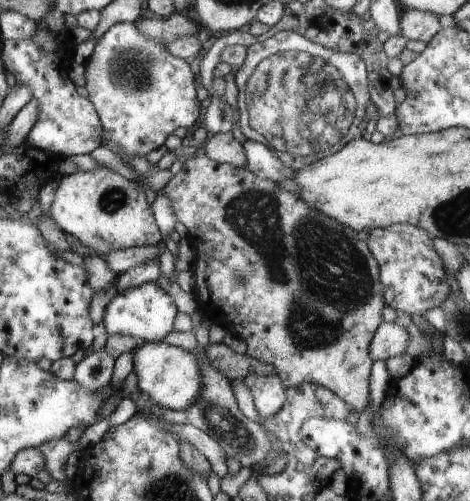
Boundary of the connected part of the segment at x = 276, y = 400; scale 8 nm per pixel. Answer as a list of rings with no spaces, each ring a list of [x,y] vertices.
[[[249,374],[242,381],[251,390],[255,408],[263,418],[275,416],[283,408],[287,400],[286,388],[277,374],[269,376]]]

